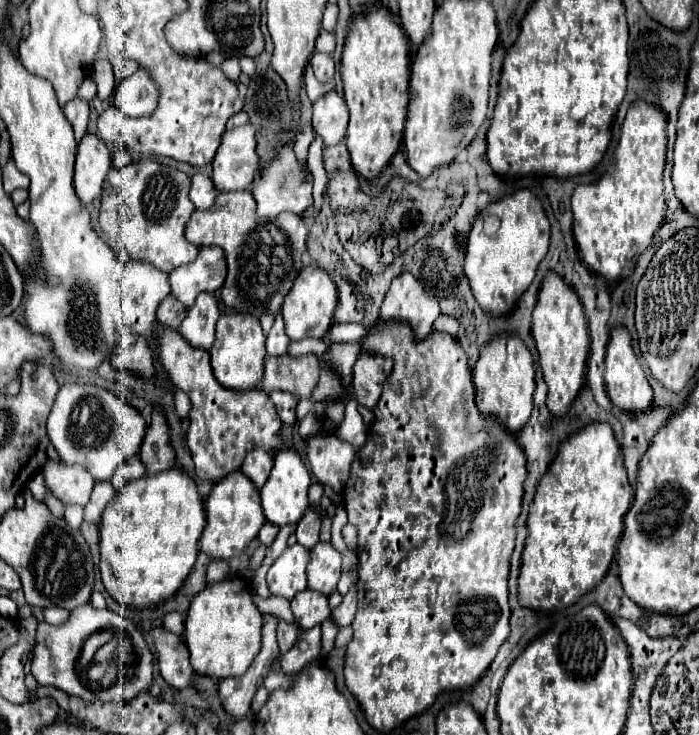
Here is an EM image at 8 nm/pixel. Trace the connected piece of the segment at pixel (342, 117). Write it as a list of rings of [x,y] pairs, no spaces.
[[[330,90],[320,100],[316,100],[312,126],[314,132],[322,138],[324,146],[336,146],[348,130],[348,108],[344,98]]]

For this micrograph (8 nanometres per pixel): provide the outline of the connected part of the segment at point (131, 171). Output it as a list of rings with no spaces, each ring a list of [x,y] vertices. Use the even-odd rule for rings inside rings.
[[[140,160],[124,170],[110,170],[100,200],[100,226],[130,258],[146,260],[162,272],[170,272],[192,262],[198,254],[198,248],[184,236],[184,226],[196,210],[188,198],[188,188],[190,178],[184,172],[162,166],[156,160]]]

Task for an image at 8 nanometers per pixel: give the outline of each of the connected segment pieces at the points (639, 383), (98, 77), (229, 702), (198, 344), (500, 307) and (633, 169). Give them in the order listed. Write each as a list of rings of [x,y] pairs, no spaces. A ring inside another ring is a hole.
[[[616,326],[612,328],[610,334],[610,342],[606,348],[606,372],[604,372],[604,382],[606,382],[606,390],[610,396],[610,402],[630,414],[640,414],[644,410],[648,410],[652,406],[652,388],[646,380],[646,374],[632,350],[632,340],[630,334],[624,326]]]
[[[96,60],[96,62],[94,62],[94,70],[92,70],[90,78],[98,84],[98,98],[106,100],[114,94],[116,82],[114,82],[112,66],[110,66],[108,62],[104,62],[104,60]]]
[[[264,614],[262,648],[256,654],[248,672],[244,676],[236,676],[236,678],[224,678],[222,684],[218,682],[218,694],[222,700],[222,708],[232,718],[240,718],[248,712],[250,702],[252,702],[256,690],[262,686],[272,660],[280,654],[278,644],[276,644],[278,622],[280,622],[280,618],[276,614]]]
[[[200,294],[198,302],[192,308],[188,308],[186,318],[180,326],[180,334],[192,348],[208,350],[214,342],[216,320],[218,320],[218,302],[214,294]]]
[[[526,188],[504,196],[502,200],[490,202],[476,216],[466,242],[464,274],[468,276],[474,298],[484,312],[492,316],[502,316],[514,308],[516,300],[534,280],[536,268],[548,252],[548,242],[550,224],[542,202]],[[484,216],[496,216],[500,220],[500,226],[494,234],[484,232]]]
[[[648,102],[630,104],[620,128],[614,160],[600,180],[576,186],[572,194],[574,240],[582,262],[608,280],[632,274],[636,260],[664,224],[662,172],[666,164],[666,114]]]

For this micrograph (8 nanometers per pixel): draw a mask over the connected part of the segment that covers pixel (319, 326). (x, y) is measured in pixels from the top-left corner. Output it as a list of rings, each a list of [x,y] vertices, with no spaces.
[[[306,266],[294,280],[292,290],[286,294],[282,304],[282,316],[286,324],[286,334],[290,340],[304,340],[304,338],[324,338],[326,330],[332,324],[332,312],[336,306],[336,284],[328,276],[324,268]]]

